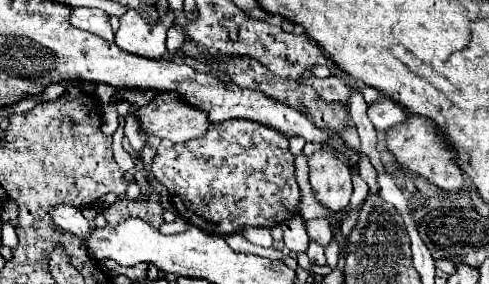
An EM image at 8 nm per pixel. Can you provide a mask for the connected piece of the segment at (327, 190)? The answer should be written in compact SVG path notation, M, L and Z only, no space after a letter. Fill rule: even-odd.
M320 149L308 157L308 165L316 201L326 205L330 211L344 211L352 197L350 167L328 149Z

